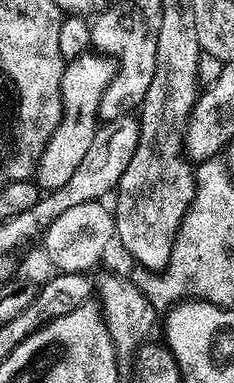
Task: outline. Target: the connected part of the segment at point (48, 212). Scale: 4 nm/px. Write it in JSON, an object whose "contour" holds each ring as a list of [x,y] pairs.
{"contour":[[[123,117],[117,121],[106,134],[103,133],[104,147],[101,148],[100,154],[93,153],[87,156],[85,162],[77,168],[77,172],[72,174],[64,187],[51,189],[48,193],[41,195],[37,202],[37,207],[42,208],[41,225],[46,227],[53,221],[64,214],[65,211],[72,209],[74,206],[83,205],[88,201],[101,201],[105,199],[106,194],[111,195],[119,178],[123,176],[124,170],[127,169],[128,162],[131,161],[132,154],[138,149],[139,144],[139,124],[137,117]]]}

